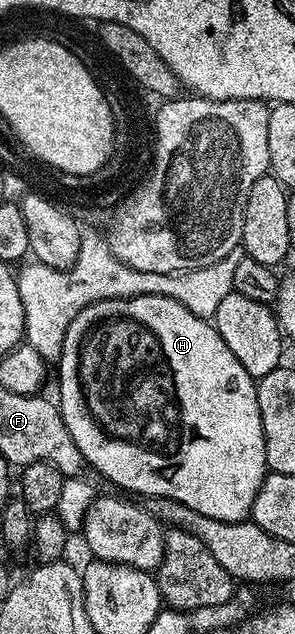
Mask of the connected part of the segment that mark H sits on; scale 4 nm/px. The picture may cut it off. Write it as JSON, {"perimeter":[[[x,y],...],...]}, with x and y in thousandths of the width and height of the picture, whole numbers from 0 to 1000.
{"perimeter":[[[481,464],[410,473],[322,473],[258,497],[251,508],[237,508],[217,528],[217,543],[203,547],[197,573],[203,573],[197,642],[224,666],[224,678],[237,678],[251,703],[278,710],[278,722],[302,740],[342,744],[373,762],[424,770],[407,773],[475,785],[495,782],[590,785],[590,792],[617,792],[617,798],[644,798],[644,804],[671,804],[671,811],[698,811],[698,817],[753,823],[807,826],[844,819],[861,785],[888,767],[895,752],[912,746],[888,653],[875,647],[871,601],[847,590],[834,590],[834,584],[820,584],[820,571],[807,571],[807,565],[780,558],[780,546],[753,539],[729,516],[695,500],[644,495],[644,489],[617,483],[617,476],[536,464]]]}

